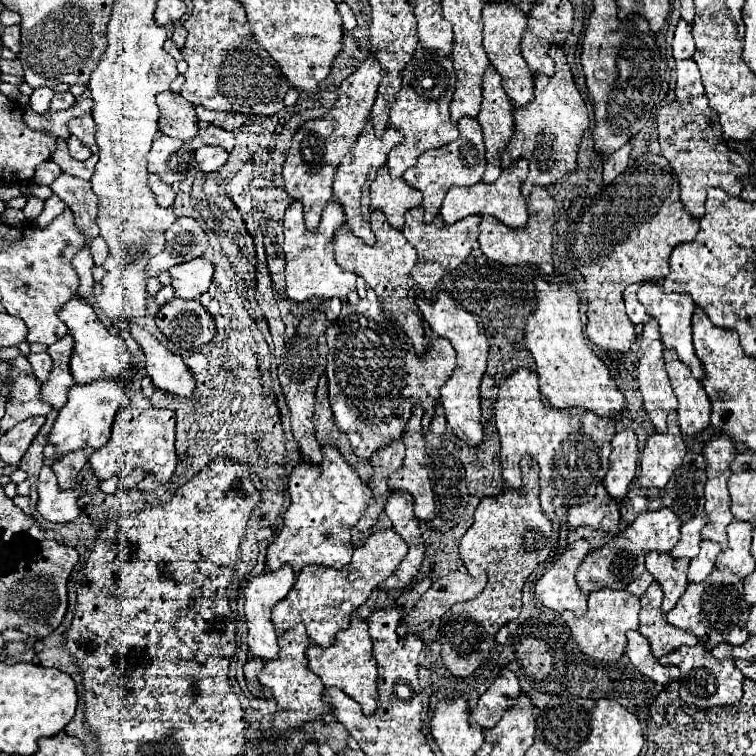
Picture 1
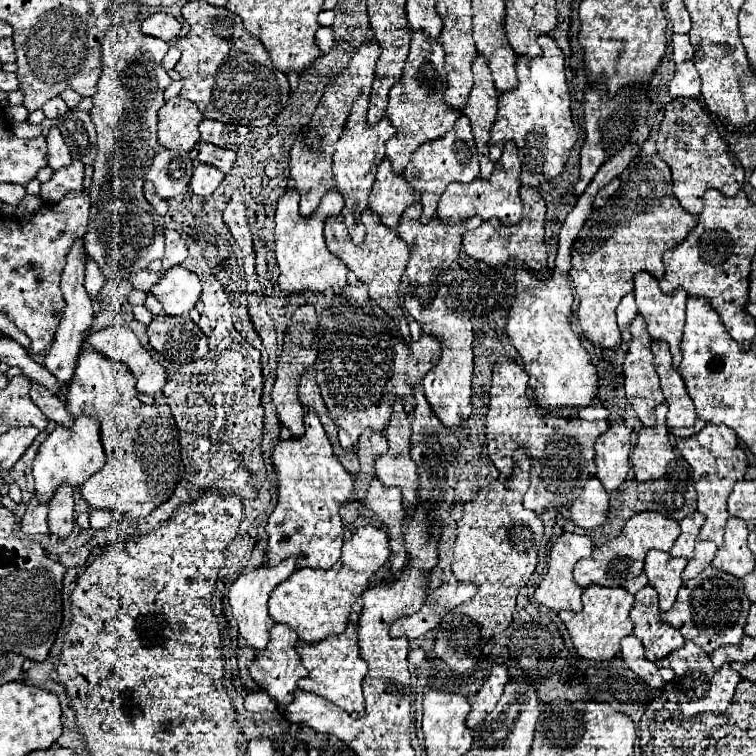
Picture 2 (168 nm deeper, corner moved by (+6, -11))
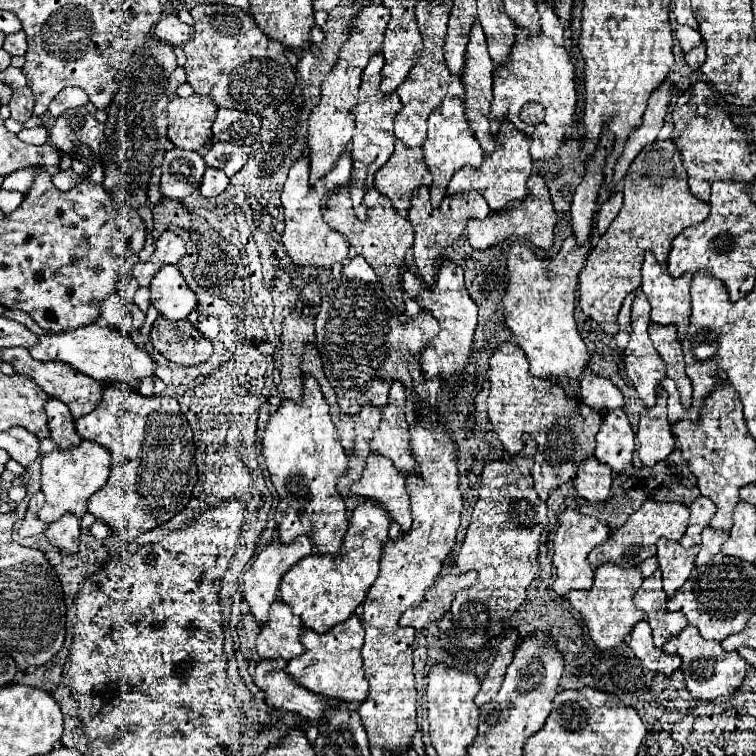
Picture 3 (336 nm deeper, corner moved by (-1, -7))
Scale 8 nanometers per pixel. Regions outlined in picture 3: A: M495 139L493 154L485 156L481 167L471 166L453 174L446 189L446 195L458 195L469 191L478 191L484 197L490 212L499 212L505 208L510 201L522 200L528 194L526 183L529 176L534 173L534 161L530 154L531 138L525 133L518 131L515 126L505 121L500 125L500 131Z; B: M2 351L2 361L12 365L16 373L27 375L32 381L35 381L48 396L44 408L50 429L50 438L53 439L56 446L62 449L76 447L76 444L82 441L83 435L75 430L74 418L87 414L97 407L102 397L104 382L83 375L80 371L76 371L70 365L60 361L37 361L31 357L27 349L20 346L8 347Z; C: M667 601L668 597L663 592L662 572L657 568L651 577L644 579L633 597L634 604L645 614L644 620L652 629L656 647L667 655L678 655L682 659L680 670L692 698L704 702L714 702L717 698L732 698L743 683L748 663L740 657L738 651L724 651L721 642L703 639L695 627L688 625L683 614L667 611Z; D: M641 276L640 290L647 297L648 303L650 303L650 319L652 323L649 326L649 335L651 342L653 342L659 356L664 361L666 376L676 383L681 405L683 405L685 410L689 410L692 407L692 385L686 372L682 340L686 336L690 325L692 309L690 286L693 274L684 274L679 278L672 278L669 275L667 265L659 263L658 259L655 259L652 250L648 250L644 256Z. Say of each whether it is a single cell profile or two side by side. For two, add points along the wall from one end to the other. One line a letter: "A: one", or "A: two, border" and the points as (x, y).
A: one
B: two, border (48, 398), (51, 396), (58, 398), (74, 417)
C: two, border (687, 626), (667, 641), (662, 648)
D: two, border (652, 323), (672, 325), (676, 330), (677, 338), (681, 342)

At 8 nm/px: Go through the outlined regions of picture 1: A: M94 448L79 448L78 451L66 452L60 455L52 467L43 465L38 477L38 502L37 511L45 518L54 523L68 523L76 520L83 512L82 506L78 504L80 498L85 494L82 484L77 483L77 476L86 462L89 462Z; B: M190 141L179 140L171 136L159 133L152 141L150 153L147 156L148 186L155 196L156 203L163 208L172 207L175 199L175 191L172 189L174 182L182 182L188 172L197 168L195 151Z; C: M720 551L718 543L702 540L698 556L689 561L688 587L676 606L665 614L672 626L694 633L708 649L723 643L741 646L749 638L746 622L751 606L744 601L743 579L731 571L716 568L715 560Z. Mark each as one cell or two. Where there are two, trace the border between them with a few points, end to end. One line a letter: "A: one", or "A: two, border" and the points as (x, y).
A: two, border (51, 467), (56, 476), (57, 484), (61, 488), (69, 488), (77, 483)
B: two, border (149, 173), (157, 175), (171, 185)
C: two, border (716, 568), (701, 581), (688, 583)

